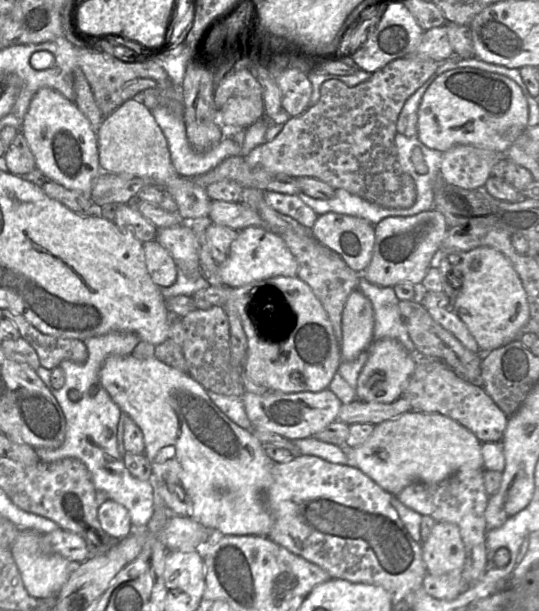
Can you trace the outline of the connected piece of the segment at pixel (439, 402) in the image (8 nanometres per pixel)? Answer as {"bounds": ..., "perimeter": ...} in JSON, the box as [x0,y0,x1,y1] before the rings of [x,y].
{"bounds":[401,356,509,443],"perimeter":[[[418,356],[401,397],[409,400],[412,411],[443,414],[467,428],[482,443],[501,443],[509,417],[483,387],[464,380],[441,360]]]}

